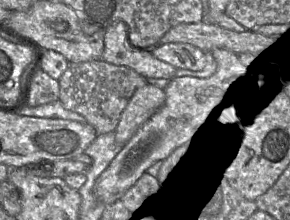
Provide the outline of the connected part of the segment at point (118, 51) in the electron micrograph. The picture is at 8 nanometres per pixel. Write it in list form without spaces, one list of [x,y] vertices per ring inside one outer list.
[[[119,22],[109,27],[104,35],[102,60],[117,66],[135,70],[148,80],[176,77],[177,68],[156,58],[148,49],[133,46],[129,39],[129,27]]]

